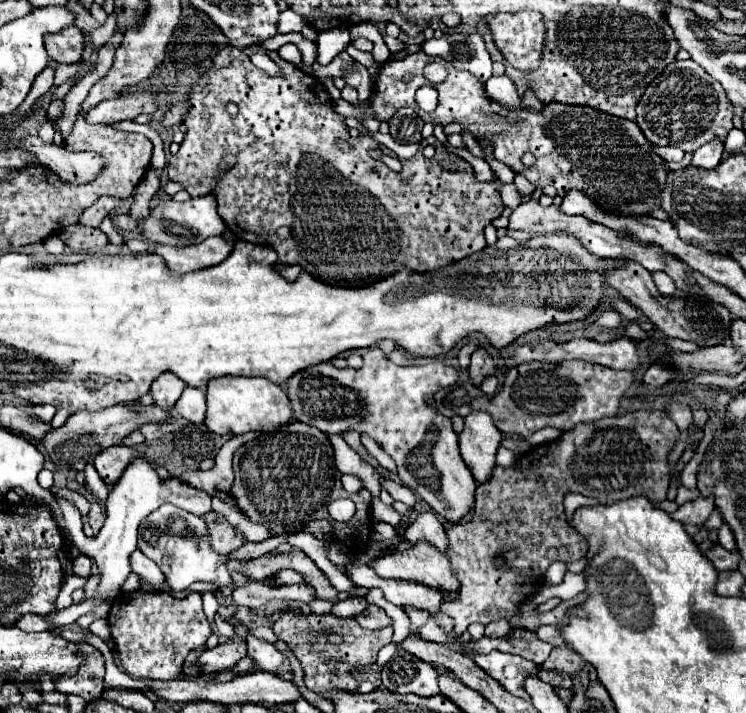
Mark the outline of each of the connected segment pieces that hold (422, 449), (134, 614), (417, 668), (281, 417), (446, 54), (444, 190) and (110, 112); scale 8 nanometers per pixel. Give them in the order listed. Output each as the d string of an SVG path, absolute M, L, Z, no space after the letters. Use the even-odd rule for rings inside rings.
M366 349L362 359L364 359L364 367L358 371L350 367L336 369L328 361L328 363L304 369L302 373L296 373L294 377L290 377L288 397L292 401L296 419L318 427L322 433L328 433L328 435L334 435L334 433L342 435L348 429L356 429L358 433L370 435L396 461L398 477L402 479L402 483L408 485L412 491L416 491L430 505L430 509L436 511L436 515L440 515L448 523L458 523L474 509L474 503L476 503L474 491L478 485L470 469L460 457L458 435L452 429L452 421L446 415L434 411L424 401L424 395L440 391L442 385L454 385L458 381L460 371L444 365L440 359L434 359L432 363L422 367L398 367L392 361L388 361L380 349Z
M132 591L122 593L112 603L108 615L110 631L116 643L116 657L130 657L128 665L120 665L132 677L174 679L180 675L184 657L202 647L212 633L212 627L202 611L200 593L190 593L178 601L168 593Z
M398 649L396 655L382 667L382 685L394 693L414 693L418 697L438 695L438 673L430 663Z
M216 377L206 389L206 419L204 425L218 435L242 435L248 431L270 431L286 425L292 417L290 401L280 385L274 385L266 377Z
M452 33L440 39L428 39L424 43L424 53L440 55L456 69L470 71L480 83L486 83L492 77L492 59L478 33Z
M262 45L220 49L214 57L214 65L194 83L188 101L190 107L184 117L188 133L180 151L168 161L170 181L184 185L190 195L212 193L218 199L218 215L228 225L228 231L236 239L272 247L278 253L276 269L298 265L316 279L342 287L366 287L402 267L424 273L482 251L486 247L484 227L504 211L500 199L502 181L478 181L472 165L462 157L448 153L436 137L424 139L418 153L408 161L402 161L400 173L392 171L382 161L370 159L368 149L380 145L370 135L360 135L358 139L350 137L344 117L334 111L332 99L320 79L282 61L276 51L268 51ZM254 51L266 53L280 67L282 75L270 77L254 67L250 63L250 53ZM228 103L238 105L234 117L226 111ZM338 139L344 139L350 145L348 153L336 145ZM426 145L438 147L430 159L422 153L422 147ZM230 153L238 157L238 163L230 171L220 173L220 181L216 181L218 163ZM444 159L458 163L460 171L444 171L440 167L440 161Z
M144 89L134 95L122 95L116 99L108 99L98 103L96 107L86 111L86 121L88 123L118 123L126 119L134 119L142 113L154 113L156 111L156 95L150 89Z

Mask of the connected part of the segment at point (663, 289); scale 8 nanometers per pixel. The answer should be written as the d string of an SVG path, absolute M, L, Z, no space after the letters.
M660 271L658 273L652 273L652 279L654 279L654 283L656 283L656 287L658 287L658 291L662 295L668 295L668 297L674 295L676 285L674 285L674 281L666 273L660 273Z

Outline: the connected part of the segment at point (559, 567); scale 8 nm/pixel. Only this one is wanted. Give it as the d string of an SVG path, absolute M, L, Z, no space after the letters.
M552 563L550 569L546 571L546 577L544 577L544 579L546 579L546 583L550 583L550 585L558 585L558 583L562 581L564 573L566 573L564 563Z

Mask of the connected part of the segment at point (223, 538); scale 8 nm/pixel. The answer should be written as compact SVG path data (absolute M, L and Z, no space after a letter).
M210 511L204 515L204 521L208 525L208 533L212 539L212 549L220 555L230 555L234 553L238 547L244 545L244 535L240 531L236 531L228 519L216 511Z

